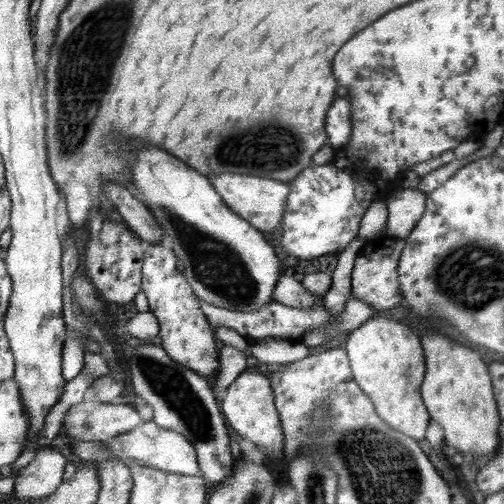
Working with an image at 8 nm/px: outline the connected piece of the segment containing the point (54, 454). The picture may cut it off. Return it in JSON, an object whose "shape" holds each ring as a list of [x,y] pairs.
{"shape":[[[40,447],[36,457],[19,468],[13,494],[24,501],[48,499],[63,481],[66,462],[66,457],[54,447]]]}

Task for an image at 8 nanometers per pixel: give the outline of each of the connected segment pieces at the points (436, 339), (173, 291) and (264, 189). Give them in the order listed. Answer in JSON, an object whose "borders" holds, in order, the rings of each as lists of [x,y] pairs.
{"borders":[[[[422,334],[421,346],[426,369],[420,392],[428,415],[442,426],[446,445],[456,448],[478,465],[485,463],[500,448],[499,409],[486,364],[476,352],[448,340],[442,334]]],[[[161,242],[150,244],[144,251],[141,274],[141,291],[146,295],[149,311],[158,319],[162,347],[170,359],[194,370],[208,384],[214,383],[220,344],[216,342],[214,330],[198,306],[198,297],[179,270],[176,254]]],[[[230,172],[210,173],[207,176],[224,204],[238,216],[247,220],[254,228],[274,232],[282,226],[282,213],[286,212],[286,197],[290,196],[288,183],[259,176],[242,176]]]]}

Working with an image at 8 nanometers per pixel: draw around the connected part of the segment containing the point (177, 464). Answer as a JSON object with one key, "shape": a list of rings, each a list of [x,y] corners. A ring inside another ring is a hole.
{"shape":[[[153,420],[144,421],[132,430],[119,434],[108,441],[108,444],[104,443],[104,446],[110,450],[110,454],[114,454],[122,460],[134,460],[136,464],[142,464],[142,466],[148,466],[163,472],[185,476],[201,476],[198,469],[198,460],[196,460],[196,450],[190,444],[190,440],[186,440],[178,432],[160,428]]]}

